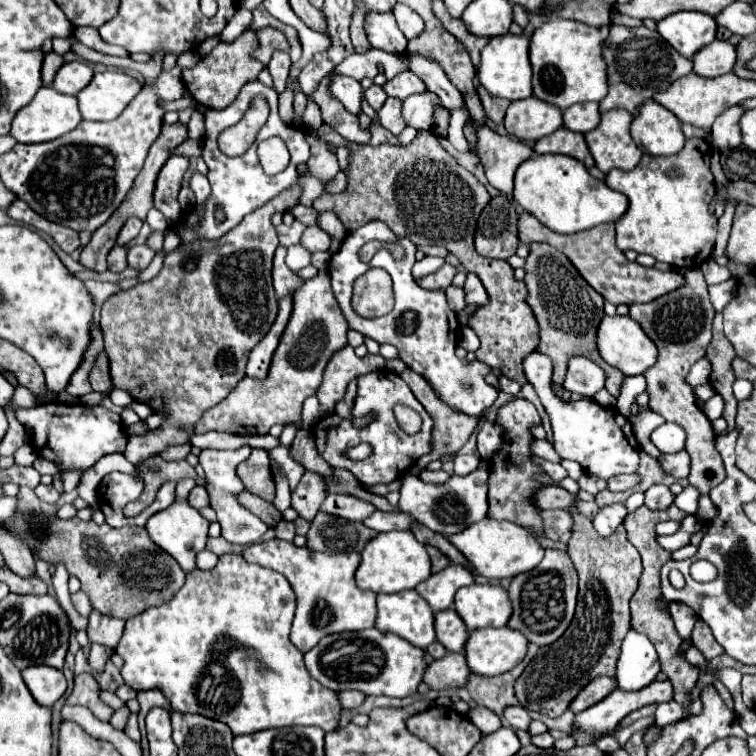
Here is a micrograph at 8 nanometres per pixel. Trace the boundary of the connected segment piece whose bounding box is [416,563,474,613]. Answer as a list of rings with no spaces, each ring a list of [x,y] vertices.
[[[450,563],[446,569],[432,573],[426,581],[418,583],[416,591],[420,593],[420,597],[424,597],[428,601],[432,611],[438,613],[438,611],[452,607],[454,593],[460,587],[466,587],[472,583],[474,583],[474,577],[466,567]]]

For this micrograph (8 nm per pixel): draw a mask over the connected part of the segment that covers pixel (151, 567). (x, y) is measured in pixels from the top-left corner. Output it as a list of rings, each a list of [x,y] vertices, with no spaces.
[[[16,511],[6,523],[10,533],[16,533],[42,561],[50,565],[66,565],[70,575],[76,575],[82,583],[82,591],[88,593],[92,609],[108,617],[130,619],[152,605],[170,601],[176,591],[184,585],[184,571],[180,565],[160,547],[156,547],[144,527],[122,527],[96,525],[92,521],[80,521],[72,517],[60,521],[48,517],[38,535],[36,521],[30,513]]]

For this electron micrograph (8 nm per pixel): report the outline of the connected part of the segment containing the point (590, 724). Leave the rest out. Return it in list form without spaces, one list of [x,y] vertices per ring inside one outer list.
[[[666,679],[666,681],[654,681],[652,685],[640,689],[640,691],[632,691],[632,693],[626,693],[626,691],[620,691],[620,689],[614,689],[604,701],[588,707],[586,711],[578,713],[574,717],[574,733],[572,737],[576,739],[576,745],[586,745],[586,743],[596,743],[600,737],[604,735],[610,735],[616,731],[618,723],[632,711],[644,707],[644,705],[650,705],[650,703],[662,703],[662,701],[672,701],[672,695],[674,695],[674,689],[672,689],[672,683]]]

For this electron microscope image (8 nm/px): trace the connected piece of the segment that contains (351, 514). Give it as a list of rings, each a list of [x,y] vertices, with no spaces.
[[[342,493],[328,495],[320,509],[330,513],[330,515],[344,517],[348,521],[364,521],[364,517],[370,517],[370,513],[376,511],[376,507],[372,503],[368,503],[368,501],[360,499],[360,497],[342,495]]]

